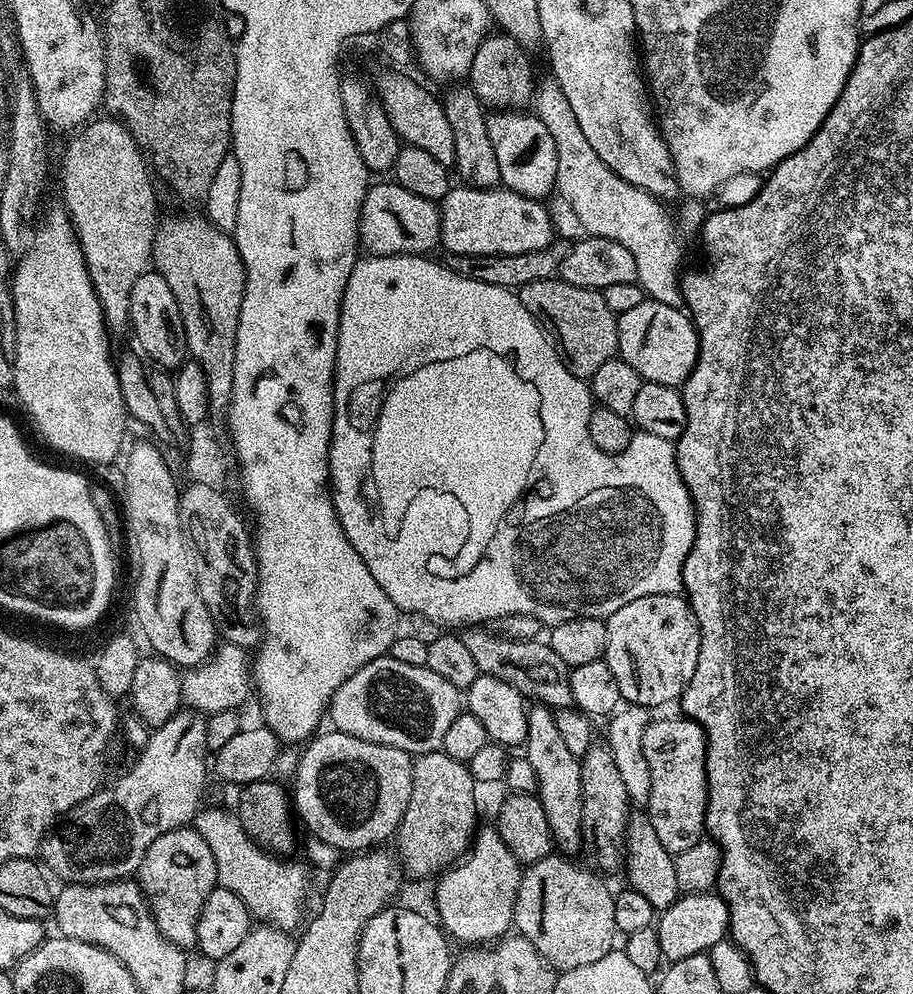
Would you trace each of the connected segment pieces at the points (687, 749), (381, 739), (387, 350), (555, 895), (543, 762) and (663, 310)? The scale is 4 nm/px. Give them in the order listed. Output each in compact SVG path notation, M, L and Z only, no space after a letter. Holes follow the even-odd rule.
M653 719L646 734L642 734L642 750L650 765L650 798L646 817L662 846L673 854L690 850L690 846L705 835L704 815L708 805L708 779L704 769L708 739L698 722L679 719Z
M390 654L362 666L358 674L346 678L332 696L327 719L337 732L345 732L366 742L385 744L409 754L435 752L446 738L446 730L462 711L462 692L446 678L426 666L406 666Z
M424 254L414 256L365 255L363 258L357 259L340 303L336 377L332 383L334 418L332 419L332 445L328 451L328 478L332 505L336 507L342 530L346 534L346 538L350 538L350 546L354 546L354 550L358 550L362 562L366 562L366 570L370 570L370 574L374 574L374 582L378 582L378 586L382 586L382 590L386 590L389 598L395 600L396 607L400 609L401 613L413 612L414 615L425 616L426 619L433 620L436 624L460 624L459 626L480 626L488 622L484 620L499 622L510 614L530 614L534 618L538 618L541 625L551 626L566 622L570 618L607 618L614 614L614 610L622 610L622 606L626 606L626 602L634 602L634 598L646 598L650 594L677 595L684 586L686 554L690 554L690 546L694 542L696 533L696 509L692 506L692 499L682 482L680 471L676 465L675 443L666 438L658 438L658 434L637 431L632 437L630 446L626 446L626 450L613 453L598 450L598 446L594 446L594 442L590 438L590 414L594 407L594 401L589 385L565 366L564 357L560 355L555 343L549 339L544 329L533 318L530 310L526 310L526 306L522 306L519 295L513 289L491 285L490 282L478 281L474 277L456 273L439 259L428 259L432 258ZM408 468L426 468L422 484L420 484L420 476L406 478L404 472L396 472L396 470L408 470ZM394 480L402 480L404 486L410 484L410 486L418 486L418 488L410 488L408 492L406 490L396 492Z
M564 854L547 856L523 869L514 902L512 922L515 931L526 937L537 954L560 972L569 972L578 966L598 962L598 958L613 951L612 939L617 939L618 936L614 922L613 889L608 889L590 869L575 864L572 858Z
M533 703L527 709L527 738L524 743L524 758L534 768L537 781L536 795L542 802L550 824L553 843L566 854L572 854L583 843L581 826L581 766L579 757L567 749L562 734L559 733L556 714L546 704Z
M646 298L631 310L619 313L616 325L619 359L634 366L641 381L658 382L671 388L680 388L686 382L694 370L700 349L696 325L687 311Z

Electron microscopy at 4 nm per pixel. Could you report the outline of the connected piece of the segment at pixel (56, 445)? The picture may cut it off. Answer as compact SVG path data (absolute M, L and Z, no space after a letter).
M56 206L53 212L48 212L35 225L34 231L31 233L30 239L27 241L26 247L23 249L24 257L17 259L14 264L14 271L10 276L10 287L12 289L12 305L14 306L14 343L12 345L12 388L16 396L20 399L22 407L28 411L30 419L36 423L36 428L40 431L40 436L53 448L56 452L61 452L64 456L73 456L76 460L85 460L88 464L108 464L116 455L121 455L124 444L124 431L130 425L130 417L126 406L122 402L122 390L118 386L118 374L116 373L116 364L114 363L114 352L112 356L112 348L108 345L110 333L108 325L104 322L102 314L102 306L98 302L98 294L94 290L94 286L90 282L90 274L86 270L86 262L84 255L80 249L80 243L76 237L76 231L72 229L72 221L68 218L68 213L63 207Z

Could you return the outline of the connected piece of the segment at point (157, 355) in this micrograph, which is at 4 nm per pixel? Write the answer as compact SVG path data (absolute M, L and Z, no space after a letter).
M143 272L130 289L130 332L136 335L136 340L140 343L139 351L161 369L175 370L188 356L188 343L182 314L178 310L178 298L174 298L174 290L170 290L170 285L160 272Z

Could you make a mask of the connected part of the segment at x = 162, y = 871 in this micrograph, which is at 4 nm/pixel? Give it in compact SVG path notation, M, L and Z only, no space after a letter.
M192 826L175 828L162 838L154 838L140 863L138 883L148 897L158 930L179 948L191 949L196 943L196 920L206 898L217 887L214 854L206 846L206 838Z

